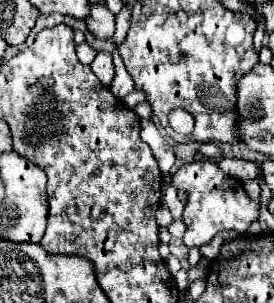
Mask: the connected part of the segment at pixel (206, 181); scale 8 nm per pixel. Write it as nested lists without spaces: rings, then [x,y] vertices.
[[[200,160],[200,162],[190,162],[184,164],[176,170],[172,176],[172,186],[176,190],[182,190],[188,194],[188,202],[184,208],[184,224],[186,224],[186,234],[184,234],[184,244],[188,248],[196,246],[200,248],[202,244],[208,244],[218,232],[222,230],[236,230],[244,234],[248,226],[258,218],[258,202],[252,202],[244,190],[244,184],[238,178],[232,178],[224,174],[216,162],[212,160]]]

